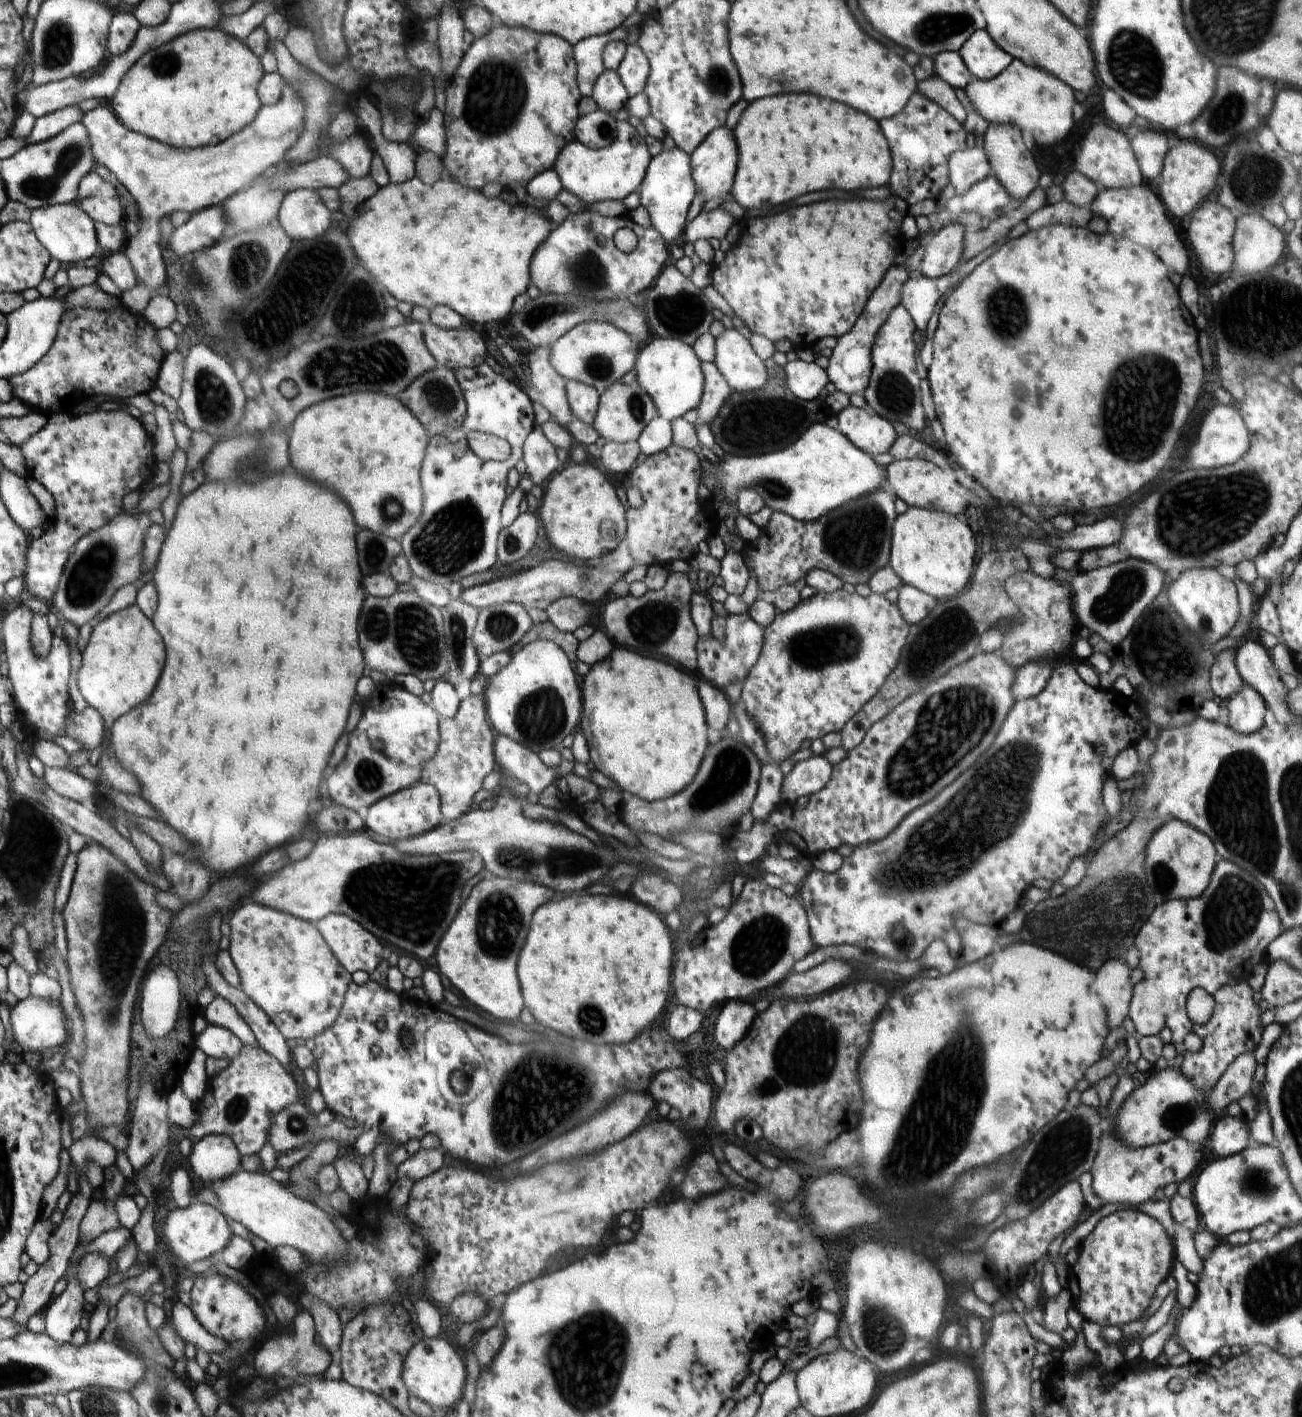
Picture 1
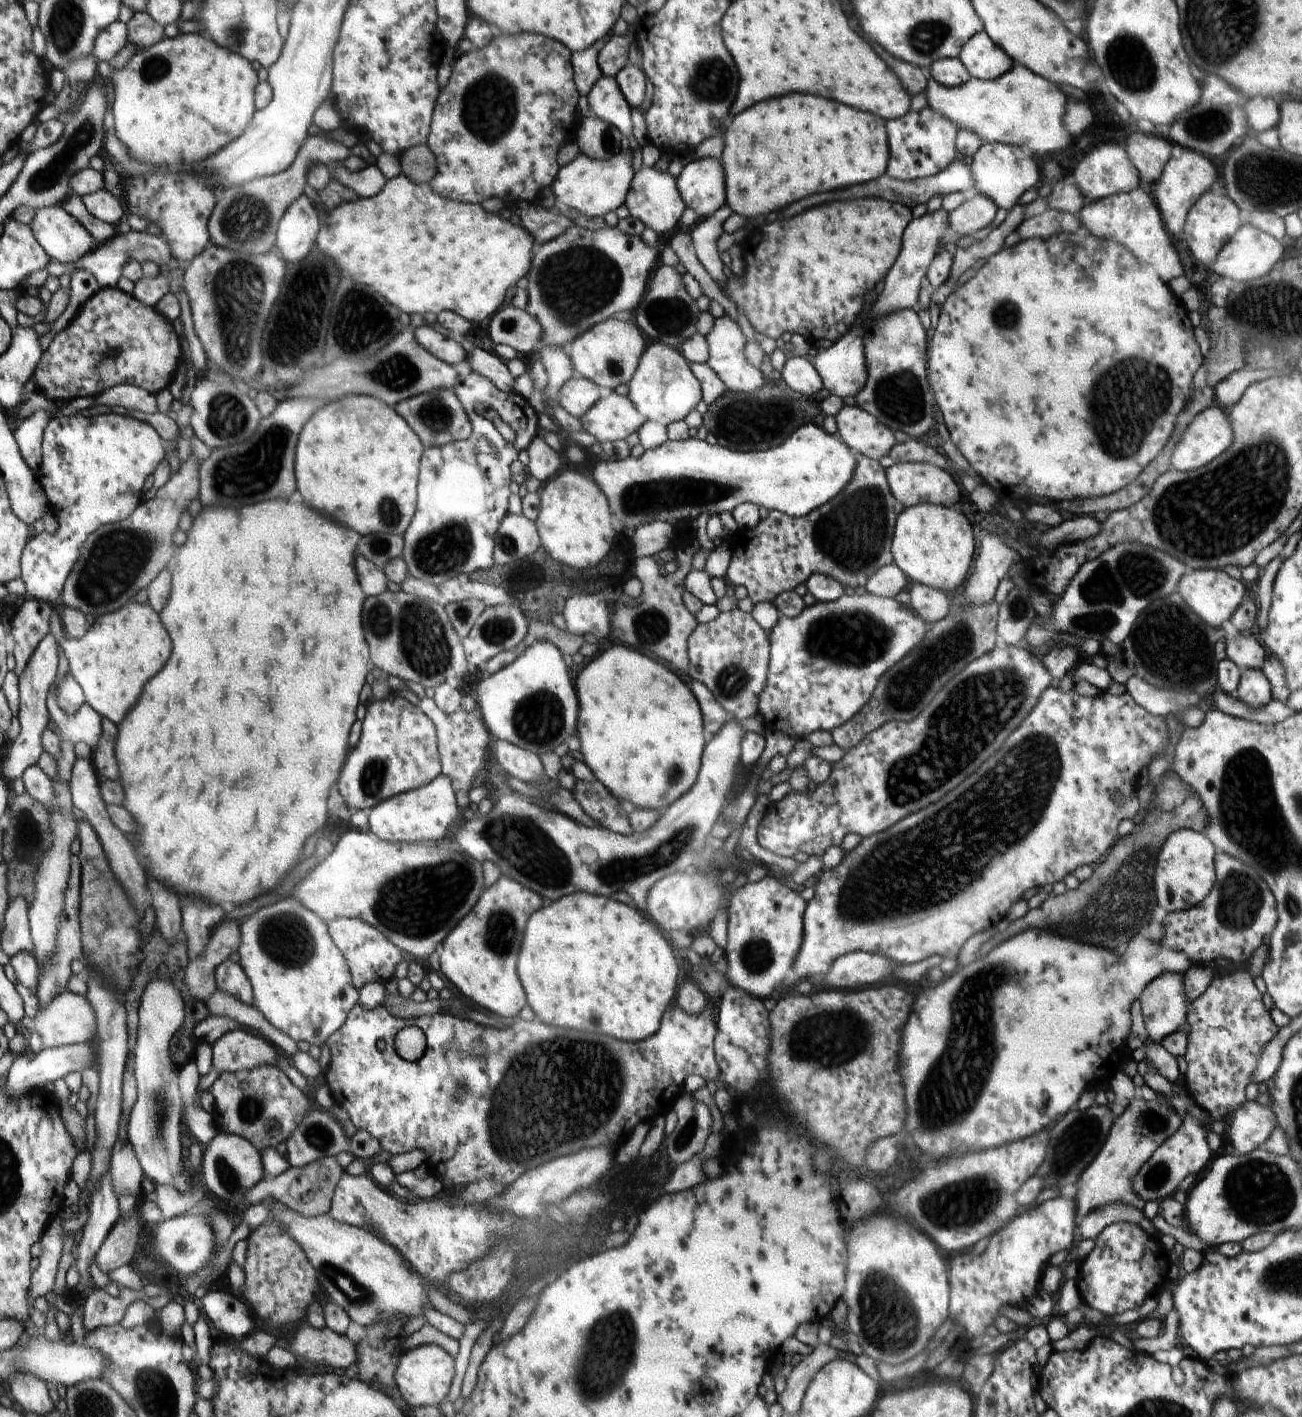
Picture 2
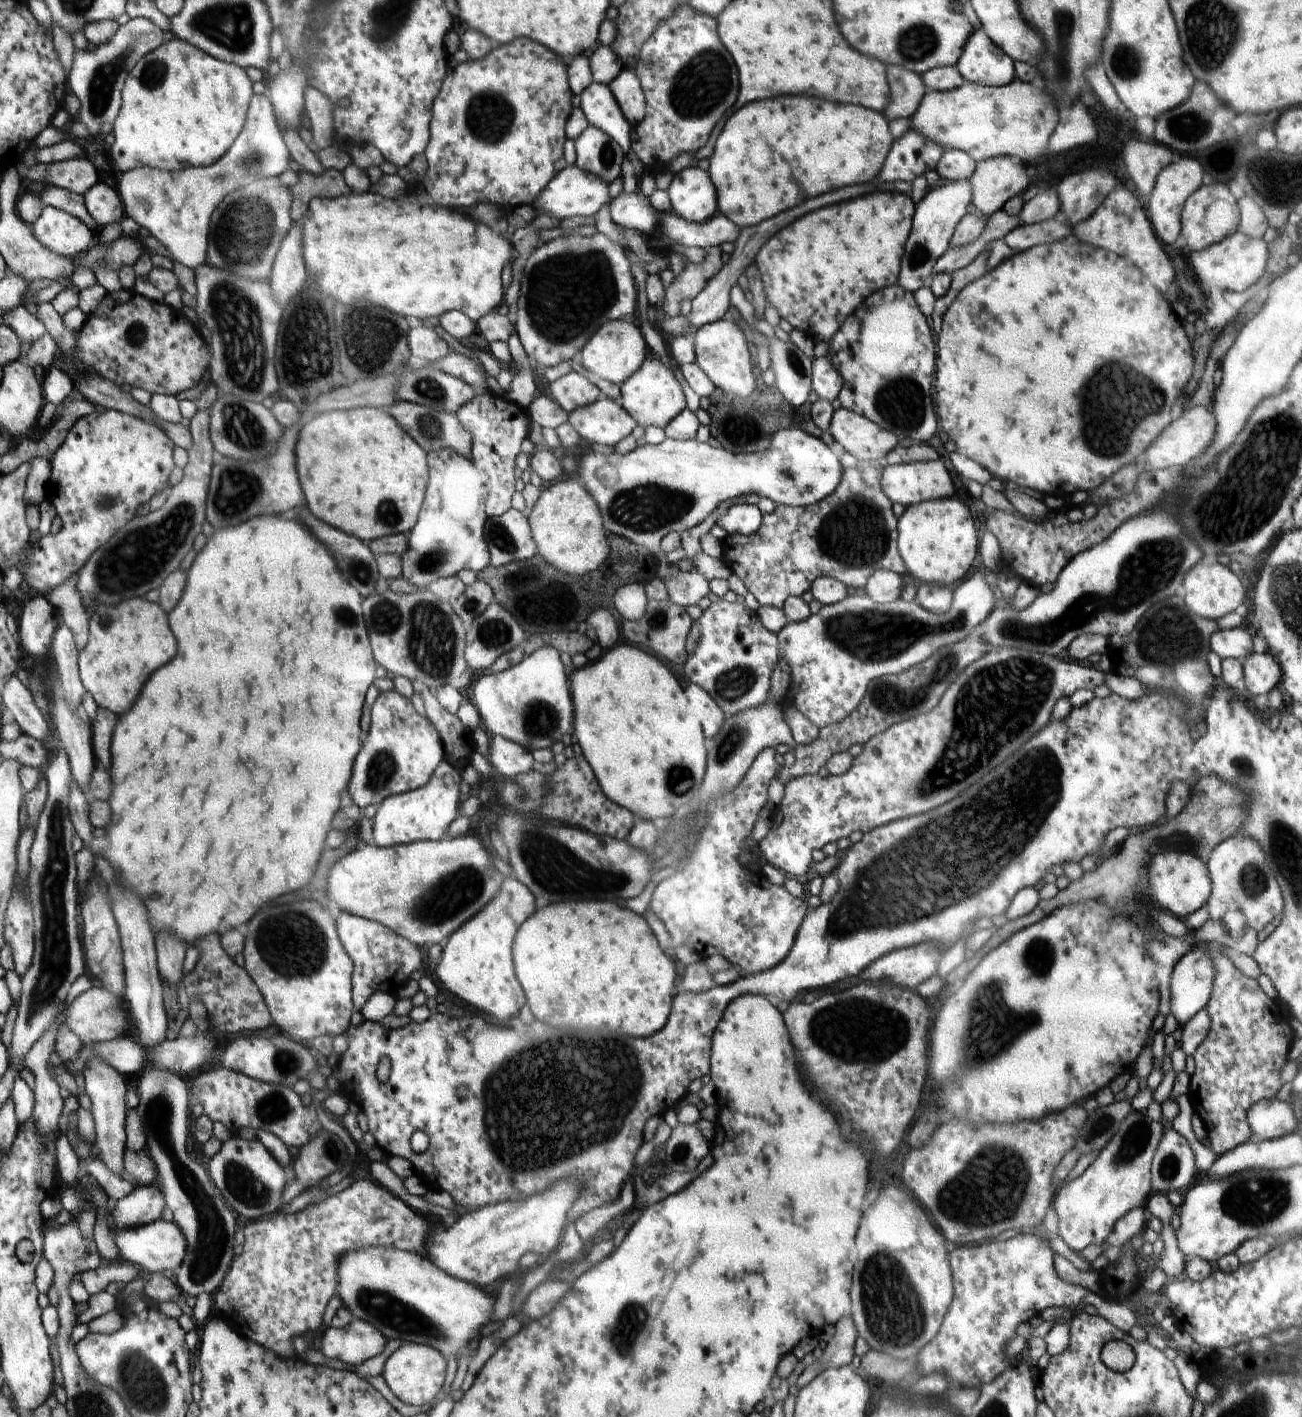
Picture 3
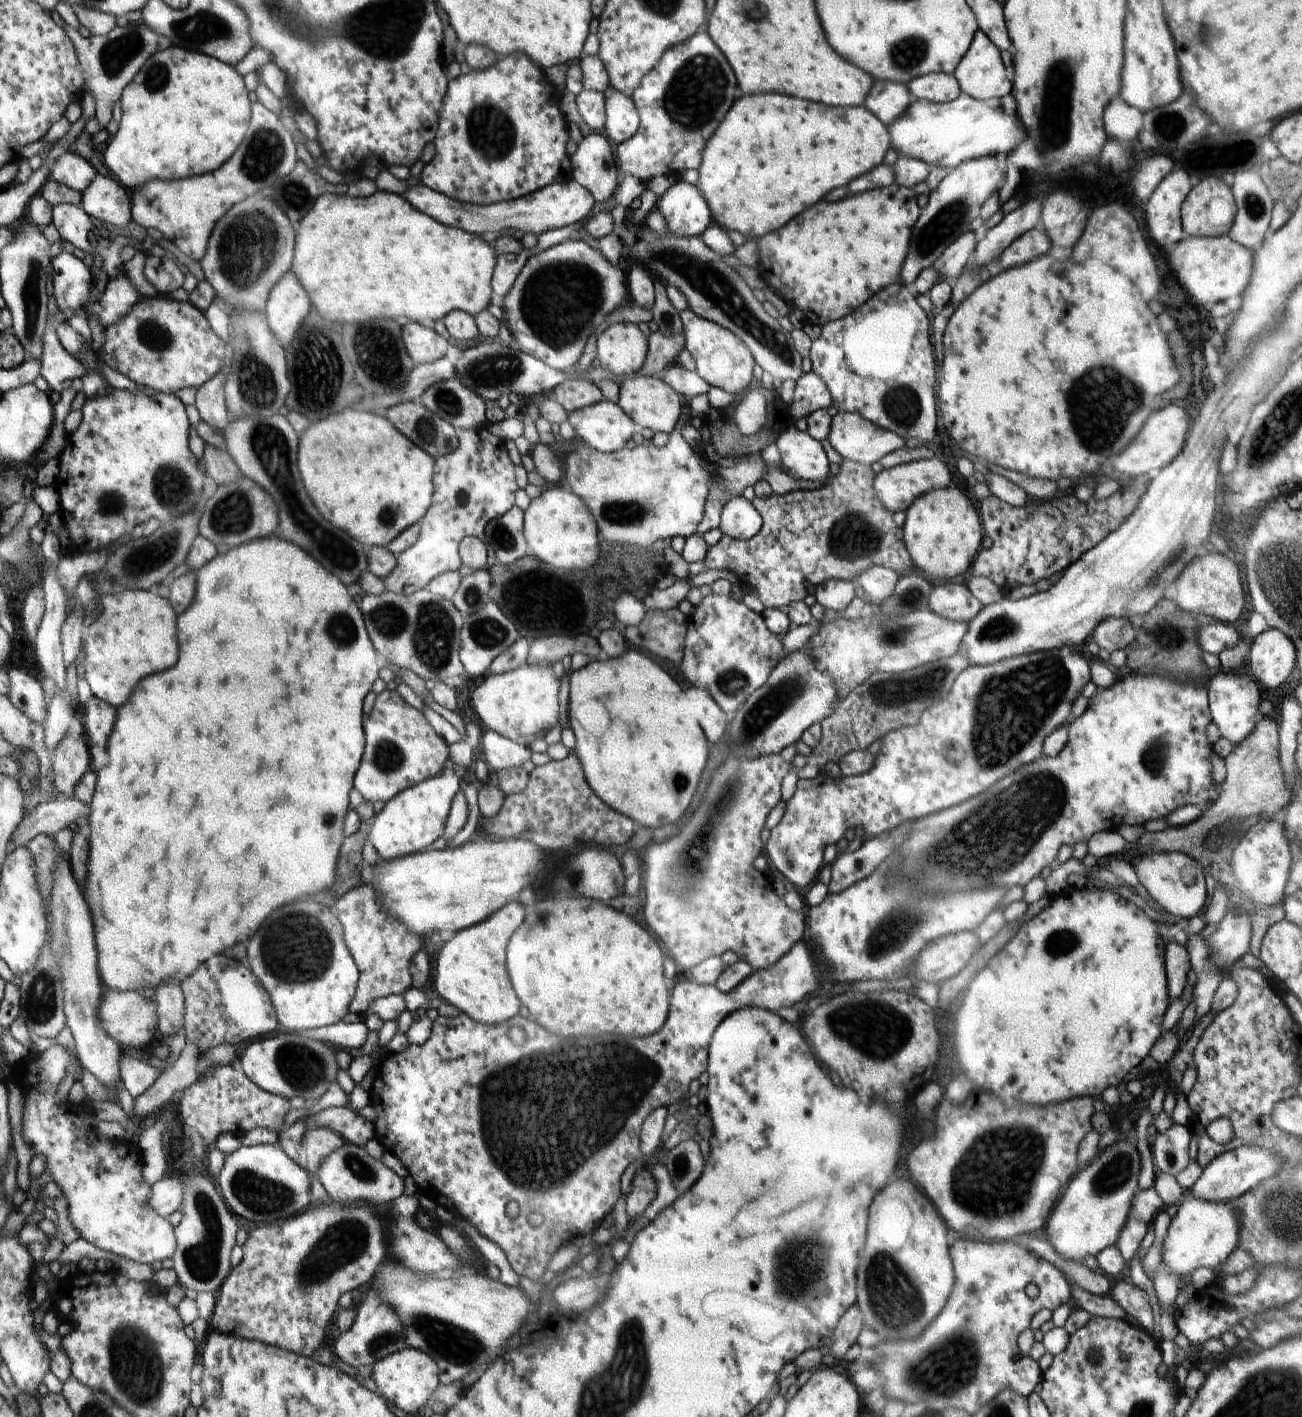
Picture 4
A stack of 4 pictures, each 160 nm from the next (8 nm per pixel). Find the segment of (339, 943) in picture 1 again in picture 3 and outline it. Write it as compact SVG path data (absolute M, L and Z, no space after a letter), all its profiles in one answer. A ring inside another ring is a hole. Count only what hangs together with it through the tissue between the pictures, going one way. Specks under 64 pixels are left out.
M344 911L338 916L335 925L340 942L353 962L355 1012L360 1013L375 992L384 991L395 997L403 994L407 982L410 981L410 974L416 972L422 964L422 954L416 945L379 922Z

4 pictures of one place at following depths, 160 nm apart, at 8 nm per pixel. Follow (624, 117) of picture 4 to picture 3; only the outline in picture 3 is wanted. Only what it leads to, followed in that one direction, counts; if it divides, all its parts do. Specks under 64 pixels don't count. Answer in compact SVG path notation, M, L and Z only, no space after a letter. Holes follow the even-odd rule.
M624 68L608 86L615 95L623 115L629 123L638 125L644 118L644 93L642 83L635 75L634 68Z

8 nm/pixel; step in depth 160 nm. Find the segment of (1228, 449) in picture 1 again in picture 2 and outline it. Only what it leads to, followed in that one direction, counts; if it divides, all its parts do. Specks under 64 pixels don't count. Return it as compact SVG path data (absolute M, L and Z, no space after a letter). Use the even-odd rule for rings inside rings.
M1215 403L1198 413L1188 425L1171 455L1171 468L1182 472L1199 469L1224 453L1231 446L1233 438L1229 417L1224 413L1222 406Z

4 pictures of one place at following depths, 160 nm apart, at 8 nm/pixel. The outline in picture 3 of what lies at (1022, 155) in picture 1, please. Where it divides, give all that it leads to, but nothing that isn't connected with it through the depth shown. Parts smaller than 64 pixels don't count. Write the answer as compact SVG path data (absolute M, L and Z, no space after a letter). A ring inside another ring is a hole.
M994 157L977 162L974 174L969 178L973 188L973 203L982 214L993 215L1002 209L1003 204L1016 195L1021 195L1030 187L1030 177L1023 162L1014 164L1010 157Z

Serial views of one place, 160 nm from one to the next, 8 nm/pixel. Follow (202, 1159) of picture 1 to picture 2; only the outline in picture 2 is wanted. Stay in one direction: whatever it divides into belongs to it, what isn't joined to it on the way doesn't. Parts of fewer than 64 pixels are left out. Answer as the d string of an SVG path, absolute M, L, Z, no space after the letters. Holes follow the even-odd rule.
M219 1132L203 1153L200 1172L209 1192L232 1204L245 1202L245 1197L263 1178L262 1158L258 1148L240 1135Z

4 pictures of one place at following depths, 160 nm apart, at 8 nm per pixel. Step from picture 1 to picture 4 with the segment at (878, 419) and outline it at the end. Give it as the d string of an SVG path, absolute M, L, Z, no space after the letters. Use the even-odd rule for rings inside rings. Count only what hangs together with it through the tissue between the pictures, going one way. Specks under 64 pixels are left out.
M838 412L834 415L831 420L831 432L828 435L828 440L844 460L867 466L882 461L882 458L893 450L904 447L904 440L900 438L900 435L896 436L892 431L876 426L875 423L856 413Z

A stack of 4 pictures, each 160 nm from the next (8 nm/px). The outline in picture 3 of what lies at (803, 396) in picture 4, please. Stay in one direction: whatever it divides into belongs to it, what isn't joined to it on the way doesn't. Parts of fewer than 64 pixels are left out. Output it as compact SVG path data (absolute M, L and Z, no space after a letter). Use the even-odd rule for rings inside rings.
M826 357L813 359L813 373L811 374L811 390L816 392L818 400L832 402L839 396L843 388L843 379Z

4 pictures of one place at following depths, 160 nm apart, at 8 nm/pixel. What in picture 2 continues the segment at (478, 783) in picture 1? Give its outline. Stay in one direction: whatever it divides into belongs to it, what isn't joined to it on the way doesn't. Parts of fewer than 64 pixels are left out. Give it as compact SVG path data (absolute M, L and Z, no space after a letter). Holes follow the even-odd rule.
M424 697L419 704L422 710L431 718L438 728L438 745L443 759L443 775L451 778L453 789L469 792L472 788L478 772L484 766L484 754L488 744L488 732L480 718L476 718L473 712L456 711L452 714L445 713L435 703L434 698Z

